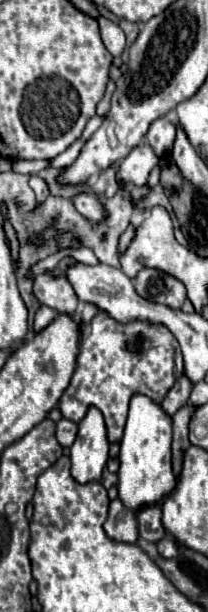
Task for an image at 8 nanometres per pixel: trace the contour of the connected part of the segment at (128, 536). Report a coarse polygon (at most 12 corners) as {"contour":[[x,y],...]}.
{"contour":[[111,501],[105,527],[113,541],[137,543],[137,515]]}

